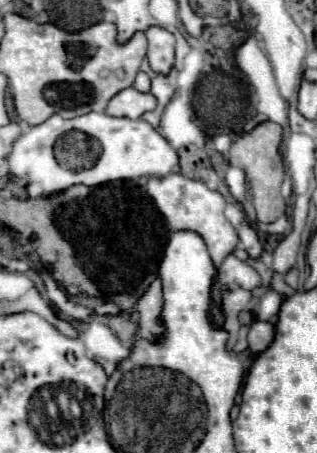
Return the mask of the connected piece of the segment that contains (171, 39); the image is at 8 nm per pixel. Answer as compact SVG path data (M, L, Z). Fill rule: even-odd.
M149 28L145 32L147 42L149 42L149 50L147 50L147 58L149 64L153 68L153 72L161 72L167 74L173 66L173 48L175 48L175 36L163 28Z

